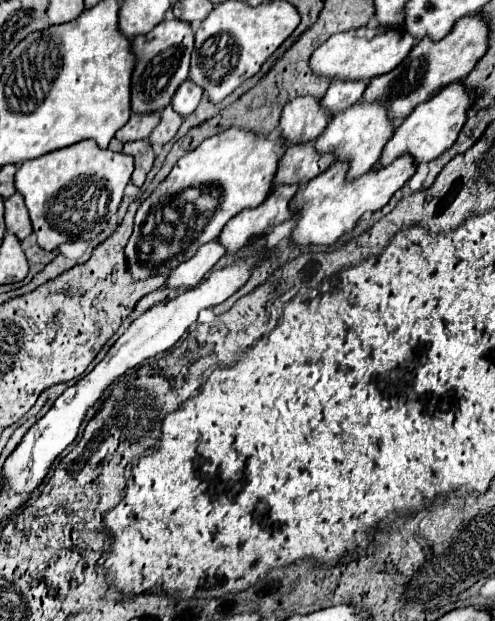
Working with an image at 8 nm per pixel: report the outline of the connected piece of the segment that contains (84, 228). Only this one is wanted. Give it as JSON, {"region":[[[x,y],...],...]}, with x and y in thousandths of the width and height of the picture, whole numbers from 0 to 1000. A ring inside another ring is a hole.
{"region":[[[166,225],[145,235],[53,258],[32,277],[32,306],[48,316],[77,380],[77,393],[109,403],[129,390],[186,386],[214,364],[251,319],[251,303],[271,277],[271,251],[206,242],[190,225]]]}

